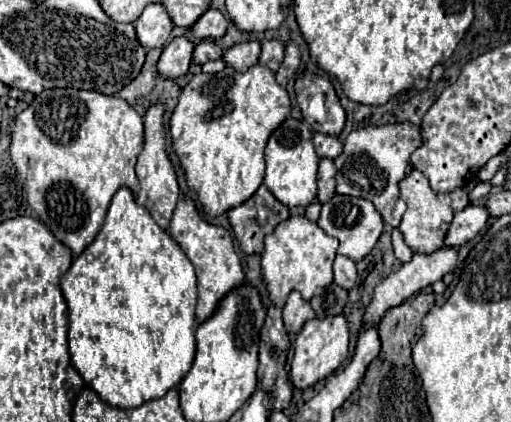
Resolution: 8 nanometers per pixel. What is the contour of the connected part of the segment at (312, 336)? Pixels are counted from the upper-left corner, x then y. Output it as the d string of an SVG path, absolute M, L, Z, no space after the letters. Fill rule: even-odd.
M344 314L324 318L324 320L320 318L308 320L294 344L294 360L290 370L292 384L304 390L308 386L314 386L328 374L332 374L348 358L348 346L350 346L350 332L348 332L348 320Z

